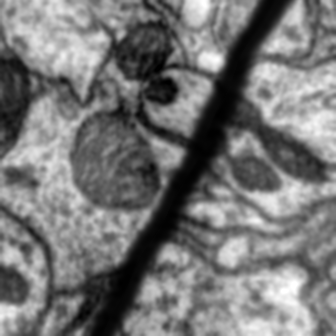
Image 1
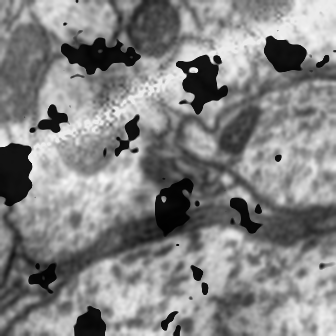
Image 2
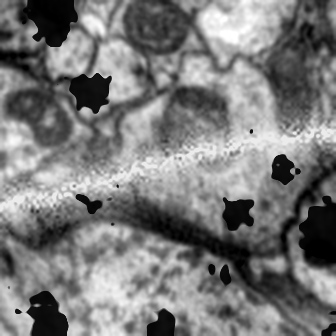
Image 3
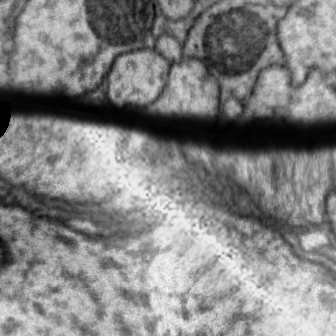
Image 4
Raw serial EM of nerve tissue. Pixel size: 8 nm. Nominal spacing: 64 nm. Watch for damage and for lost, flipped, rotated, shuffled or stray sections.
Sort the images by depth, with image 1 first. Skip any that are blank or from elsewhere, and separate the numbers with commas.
1, 3, 4, 2

